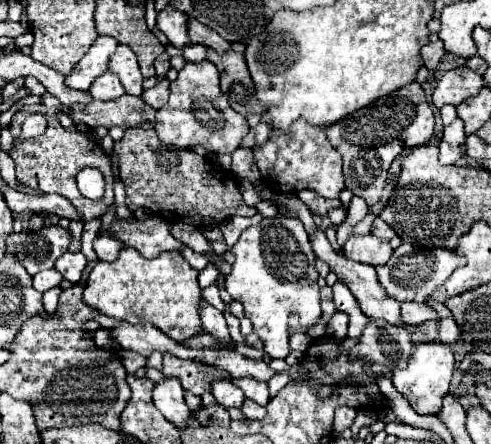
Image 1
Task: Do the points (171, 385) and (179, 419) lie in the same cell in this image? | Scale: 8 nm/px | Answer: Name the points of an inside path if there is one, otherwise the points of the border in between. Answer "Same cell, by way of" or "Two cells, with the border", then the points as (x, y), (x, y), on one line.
Same cell, by way of (168, 403)

